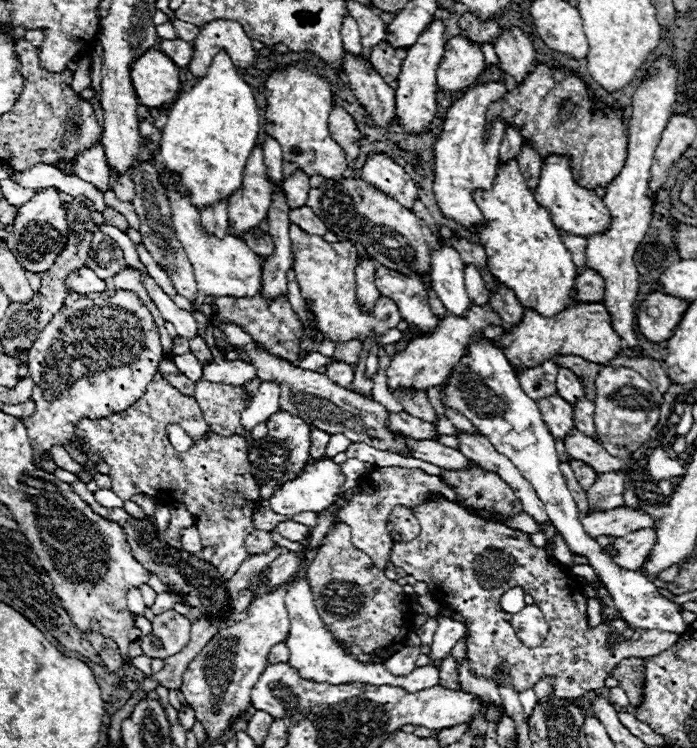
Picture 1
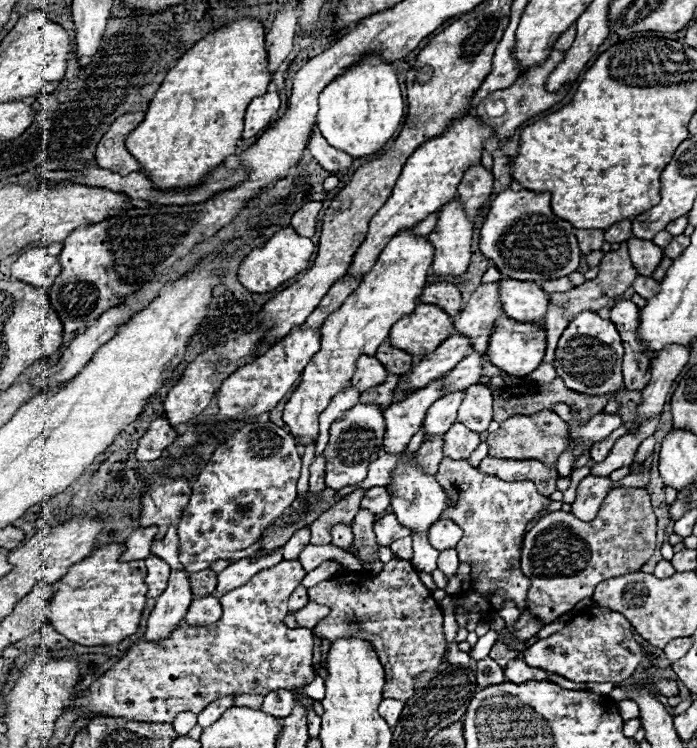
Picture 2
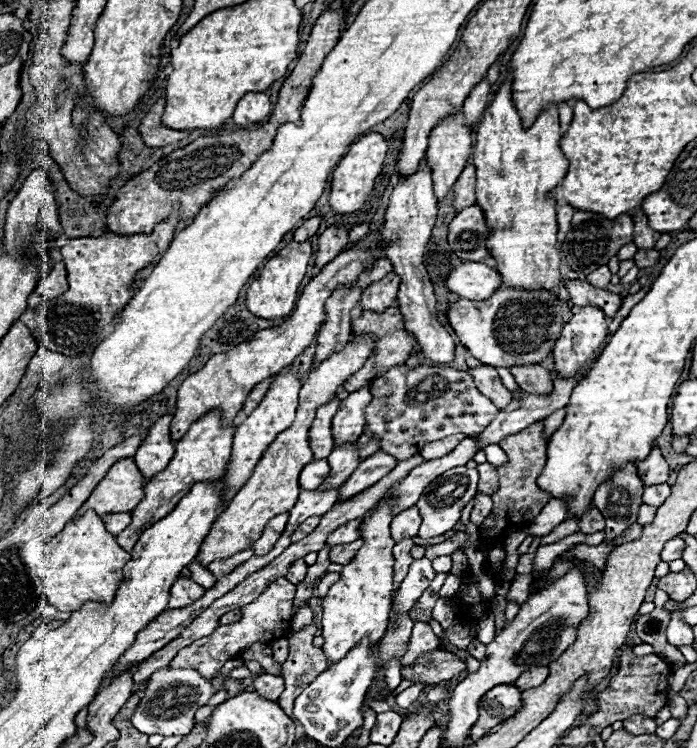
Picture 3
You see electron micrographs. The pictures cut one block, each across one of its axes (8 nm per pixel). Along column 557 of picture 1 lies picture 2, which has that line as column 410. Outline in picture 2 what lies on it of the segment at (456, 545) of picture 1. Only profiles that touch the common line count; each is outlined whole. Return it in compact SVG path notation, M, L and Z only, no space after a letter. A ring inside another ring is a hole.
M392 556L376 576L344 572L332 580L324 580L308 588L308 602L330 608L330 614L314 628L320 640L326 638L334 644L340 638L362 638L370 642L386 670L384 698L402 702L412 698L414 676L436 670L446 652L440 604L432 598L408 560Z

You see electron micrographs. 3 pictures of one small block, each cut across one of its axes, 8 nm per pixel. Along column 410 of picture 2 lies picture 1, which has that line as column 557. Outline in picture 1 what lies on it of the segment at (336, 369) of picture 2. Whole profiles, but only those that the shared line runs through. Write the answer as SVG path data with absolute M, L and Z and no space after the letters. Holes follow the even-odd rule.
M500 162L492 188L476 190L474 200L488 222L488 226L476 228L478 244L486 250L488 268L496 280L512 288L524 308L532 308L542 316L554 316L562 308L574 304L572 288L576 266L572 262L572 254L562 244L550 212L540 206L530 192L524 176L520 174L518 162Z

